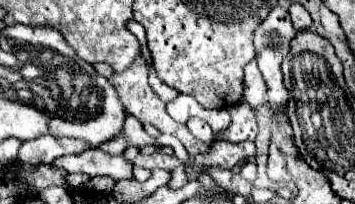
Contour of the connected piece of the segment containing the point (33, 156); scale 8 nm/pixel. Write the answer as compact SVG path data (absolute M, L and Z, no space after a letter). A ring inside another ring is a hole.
M42 135L38 139L30 139L22 143L18 151L18 161L36 167L42 163L52 163L58 157L80 153L86 149L90 147L86 147L86 143L82 143L80 139L58 139L52 135Z

